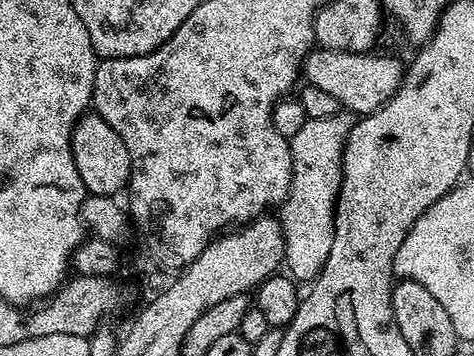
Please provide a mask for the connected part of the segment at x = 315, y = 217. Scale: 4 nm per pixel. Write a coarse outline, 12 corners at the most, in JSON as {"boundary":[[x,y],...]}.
{"boundary":[[349,112],[289,139],[284,266],[313,279],[332,248]]}

